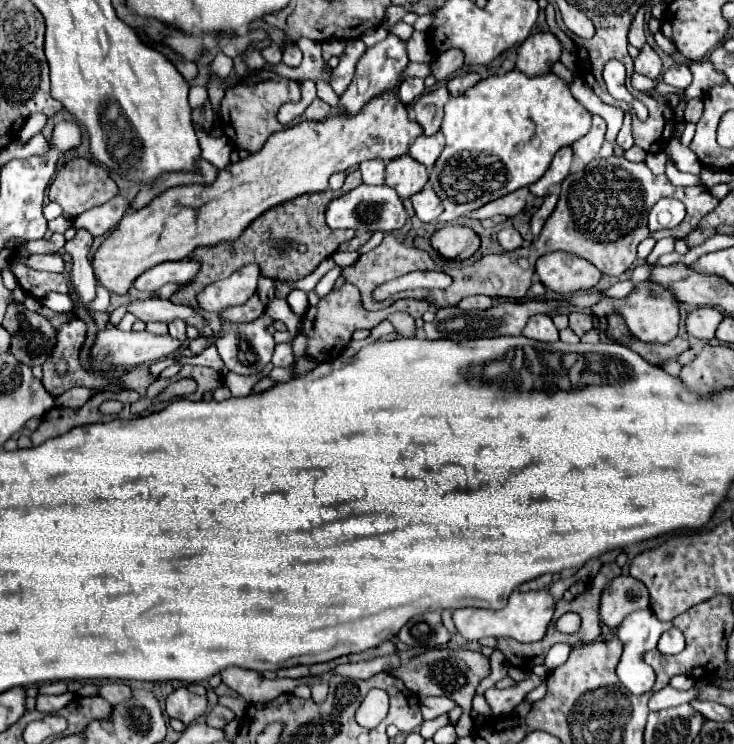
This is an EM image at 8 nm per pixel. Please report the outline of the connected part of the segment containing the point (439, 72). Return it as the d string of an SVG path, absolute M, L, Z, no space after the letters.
M448 50L448 52L440 54L440 58L436 62L432 62L432 74L438 80L444 80L450 74L454 74L456 70L460 70L462 66L464 66L464 54L460 54L460 50Z

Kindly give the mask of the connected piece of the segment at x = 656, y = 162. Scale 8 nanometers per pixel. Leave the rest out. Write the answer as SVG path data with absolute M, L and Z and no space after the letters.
M664 152L657 154L647 153L645 163L653 174L661 175L665 173L666 160L666 154Z

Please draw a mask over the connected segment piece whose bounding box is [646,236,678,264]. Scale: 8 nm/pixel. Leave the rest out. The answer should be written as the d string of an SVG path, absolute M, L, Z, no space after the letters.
M668 236L668 238L658 240L656 246L654 246L654 250L652 250L650 256L646 258L646 262L648 262L648 264L656 264L656 260L658 260L662 254L666 254L666 252L674 252L674 244L676 244L676 240L678 240L678 238L674 238L674 236Z

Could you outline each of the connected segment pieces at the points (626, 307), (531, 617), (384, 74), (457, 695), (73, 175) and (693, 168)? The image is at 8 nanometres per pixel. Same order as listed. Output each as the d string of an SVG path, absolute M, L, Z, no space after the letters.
M644 280L632 288L632 292L626 298L610 298L606 294L600 296L600 302L594 304L590 310L594 316L608 316L612 312L618 312L630 334L636 336L642 342L654 342L654 344L668 344L672 338L678 334L678 324L680 324L680 312L678 312L680 302L676 296L670 292L670 288L654 282L654 280Z
M514 590L510 594L508 604L502 610L480 610L480 608L460 608L452 612L452 620L454 626L458 630L458 634L464 640L480 640L484 636L494 636L494 638L502 638L502 636L510 636L518 642L536 642L544 636L550 620L552 620L552 612L554 612L554 600L550 598L548 590L536 590L536 592L520 592Z
M388 34L386 40L368 48L366 54L360 58L360 62L356 66L356 76L354 76L352 84L348 86L348 90L340 96L340 104L336 106L336 112L356 114L356 110L360 112L364 102L374 98L374 94L382 94L386 90L392 90L400 82L400 76L406 70L408 62L410 60L408 60L408 52L406 52L406 42L394 34Z
M432 648L426 650L406 662L402 662L398 668L392 668L388 672L390 676L396 676L420 698L426 696L448 696L452 698L464 712L470 710L474 690L480 684L482 678L490 674L490 662L482 652L472 650L450 650L450 648Z
M72 154L70 160L66 160L58 168L56 180L52 180L52 184L48 188L48 198L52 202L58 202L64 208L62 216L68 218L68 220L74 220L82 212L86 212L86 210L90 210L94 206L100 206L100 204L112 200L116 194L118 194L118 186L110 178L110 174L102 166L98 166L94 162L88 162L86 158L80 158L76 154Z
M672 138L668 144L670 144L670 146L666 148L666 152L668 152L670 158L676 162L676 166L678 166L682 172L690 172L690 174L694 174L694 176L700 176L702 164L700 164L700 160L696 158L696 154L694 154L690 148L684 148L678 138Z

